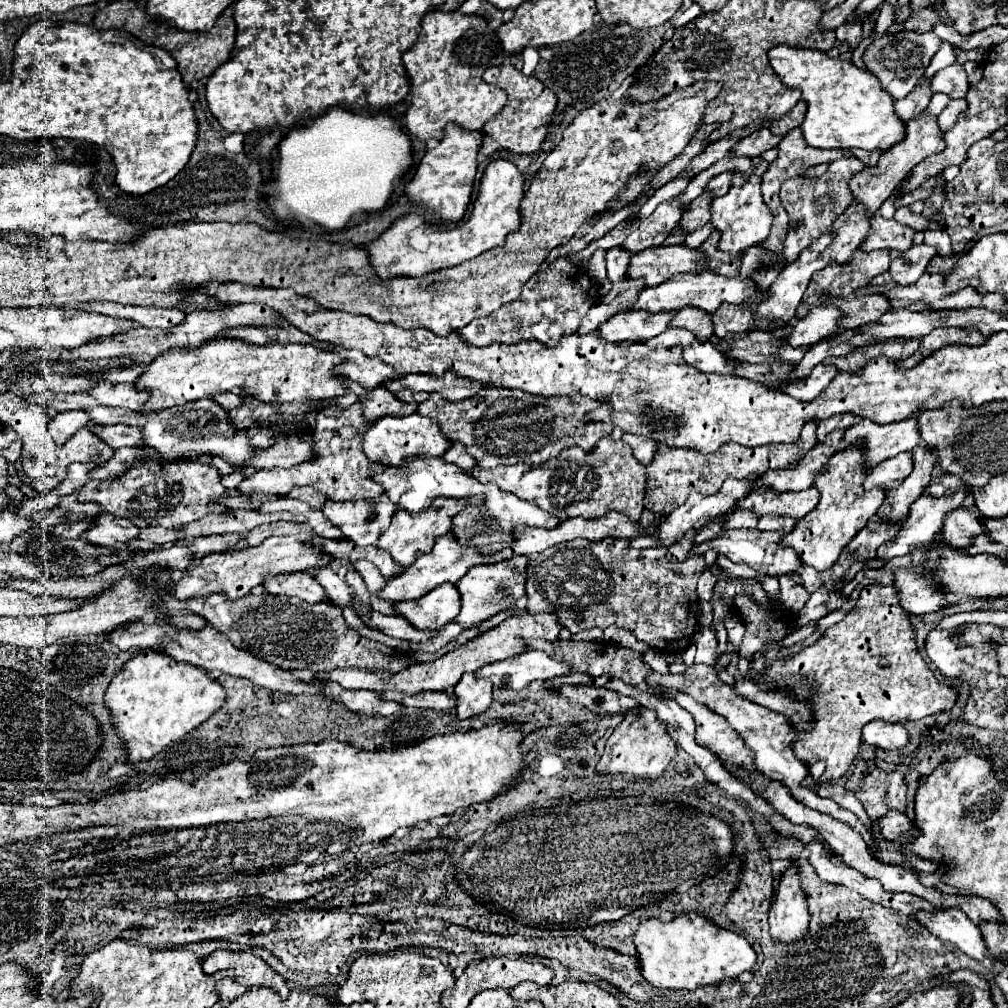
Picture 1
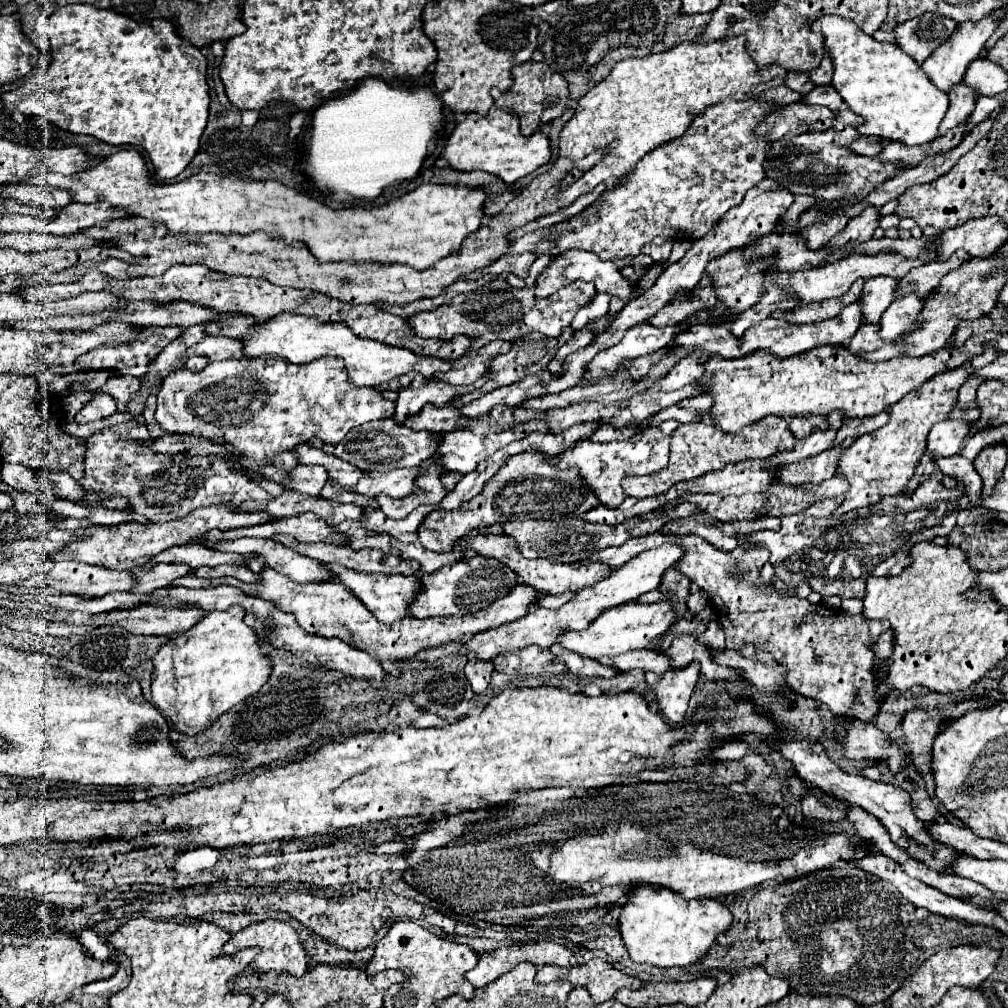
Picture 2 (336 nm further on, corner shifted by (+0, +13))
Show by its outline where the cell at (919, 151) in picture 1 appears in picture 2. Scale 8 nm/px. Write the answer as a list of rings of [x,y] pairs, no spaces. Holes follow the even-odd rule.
[[[1004,14],[1002,16],[986,16],[986,18],[980,18],[978,22],[962,22],[962,24],[958,24],[958,28],[954,30],[954,34],[924,60],[922,70],[930,76],[930,80],[940,90],[950,92],[950,88],[964,78],[966,68],[970,66],[970,62],[974,62],[978,58],[980,50],[984,48],[986,40],[992,36],[992,32],[1000,26],[1002,18],[1004,18]]]

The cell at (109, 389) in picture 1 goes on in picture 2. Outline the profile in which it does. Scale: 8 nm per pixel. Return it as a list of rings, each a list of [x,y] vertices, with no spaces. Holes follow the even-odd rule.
[[[278,356],[242,358],[242,360],[220,360],[210,362],[202,372],[192,374],[190,370],[174,370],[164,378],[162,390],[158,392],[156,420],[164,432],[170,434],[194,434],[204,438],[224,438],[236,446],[242,458],[262,460],[292,446],[320,438],[326,444],[338,444],[356,426],[394,418],[394,402],[382,398],[382,394],[370,386],[360,388],[348,382],[346,364],[340,358],[320,358],[310,364],[290,364]]]

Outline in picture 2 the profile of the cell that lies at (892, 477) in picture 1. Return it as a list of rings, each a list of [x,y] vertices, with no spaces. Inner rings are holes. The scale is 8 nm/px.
[[[946,418],[938,422],[930,434],[928,434],[928,448],[926,452],[930,456],[954,456],[962,452],[964,438],[970,434],[972,422],[962,420],[962,418]]]

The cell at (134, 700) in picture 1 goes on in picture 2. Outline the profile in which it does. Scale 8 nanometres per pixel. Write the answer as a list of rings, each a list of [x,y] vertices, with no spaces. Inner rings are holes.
[[[230,606],[224,612],[210,612],[192,630],[172,638],[154,656],[152,704],[172,726],[188,736],[208,728],[220,714],[238,702],[254,696],[270,678],[270,654],[262,650],[256,632],[244,622],[246,610]]]

